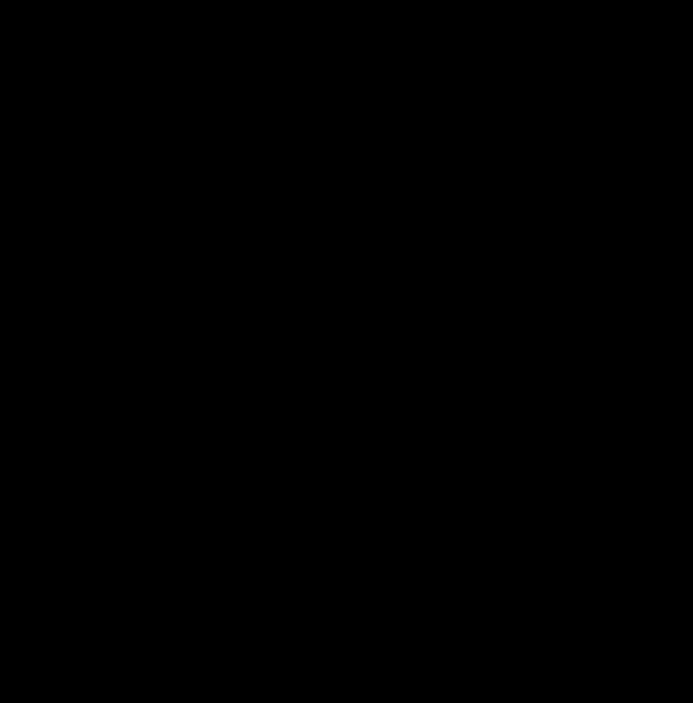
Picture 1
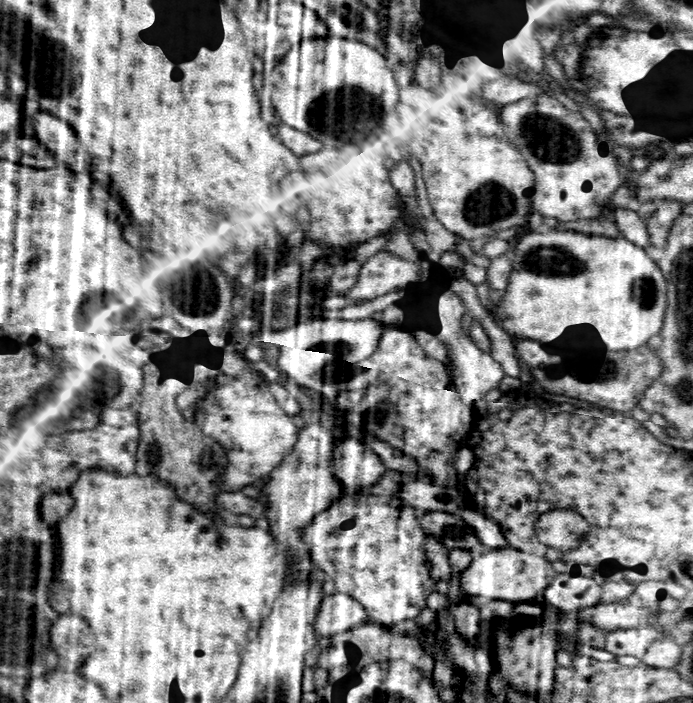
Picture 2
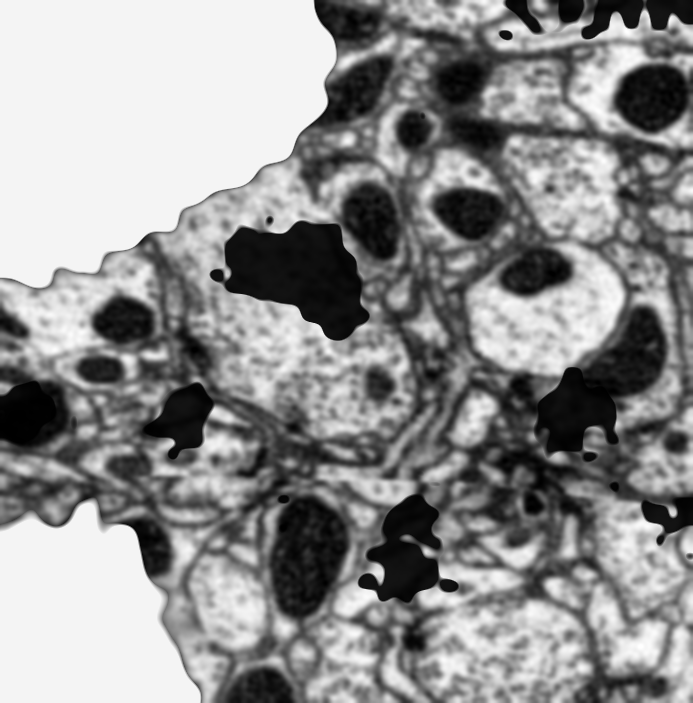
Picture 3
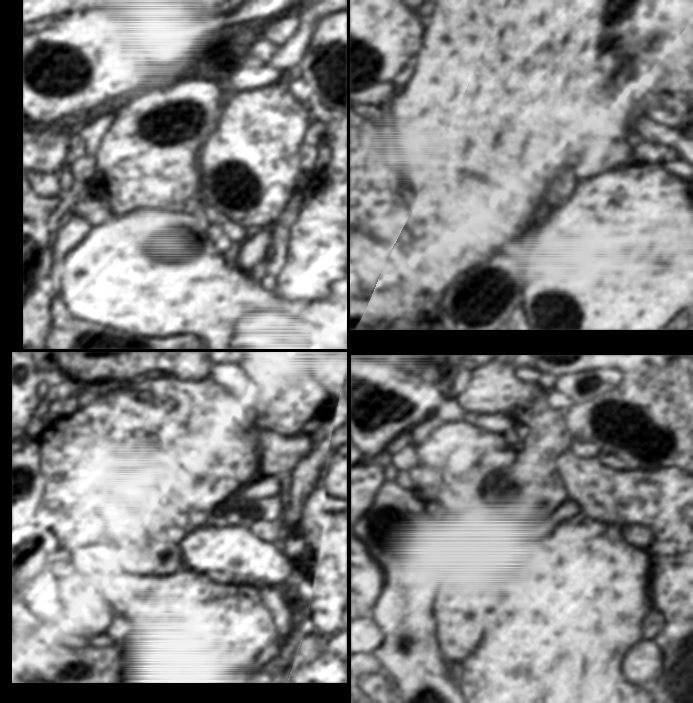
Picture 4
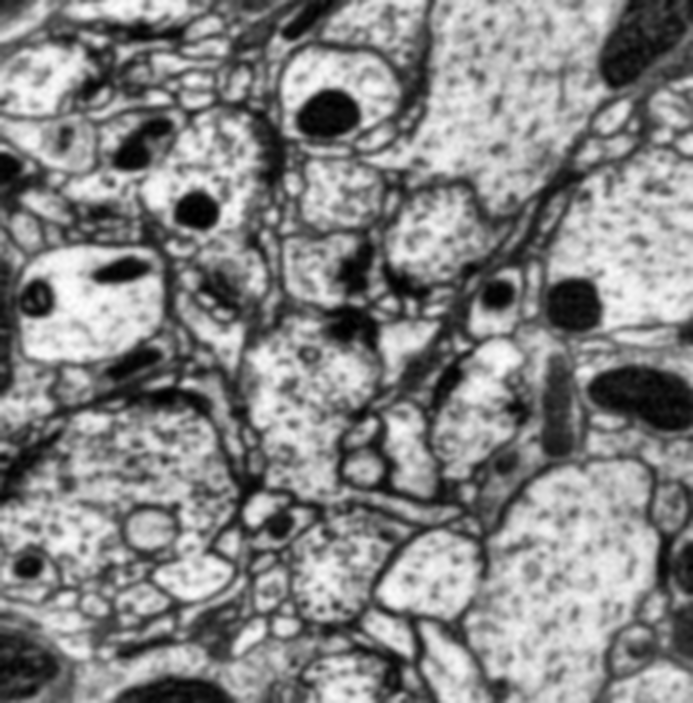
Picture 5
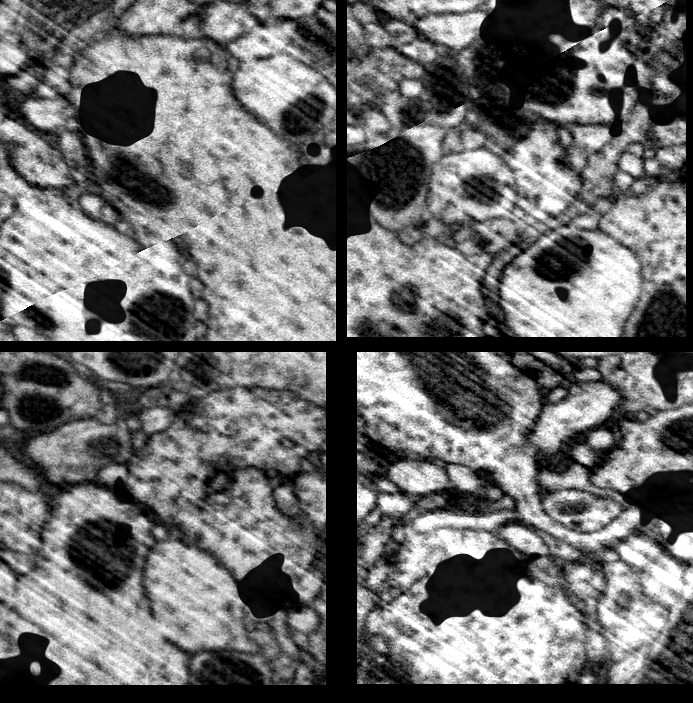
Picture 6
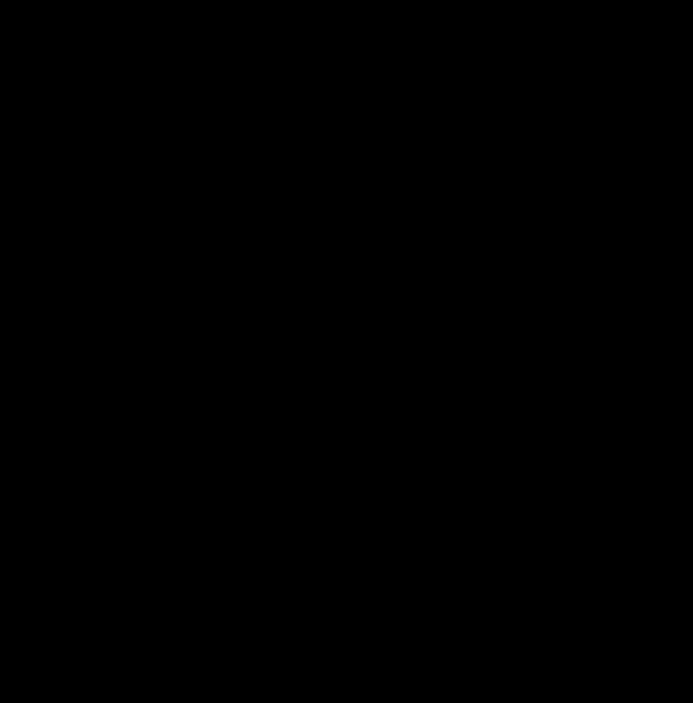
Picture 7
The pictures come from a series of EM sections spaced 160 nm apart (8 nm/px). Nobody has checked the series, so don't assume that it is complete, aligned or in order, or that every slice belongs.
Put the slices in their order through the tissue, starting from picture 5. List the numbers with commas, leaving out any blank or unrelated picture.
5, 2, 4, 3, 6

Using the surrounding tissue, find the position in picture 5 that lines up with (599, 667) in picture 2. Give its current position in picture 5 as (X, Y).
(116, 671)

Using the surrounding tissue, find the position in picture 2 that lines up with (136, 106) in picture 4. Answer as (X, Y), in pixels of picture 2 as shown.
(585, 124)

